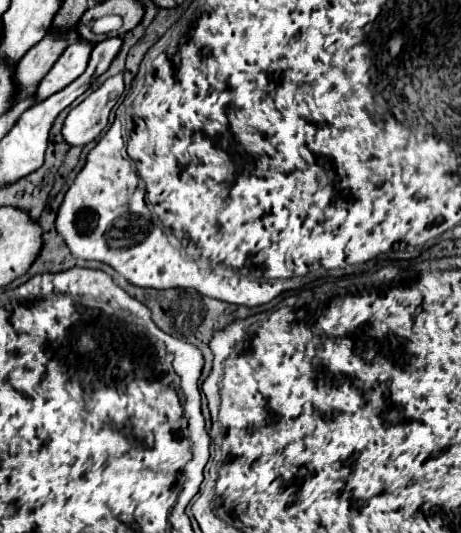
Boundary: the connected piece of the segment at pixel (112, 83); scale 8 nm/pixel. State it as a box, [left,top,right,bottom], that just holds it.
[62,74,124,146]

